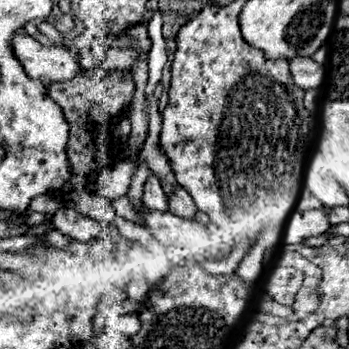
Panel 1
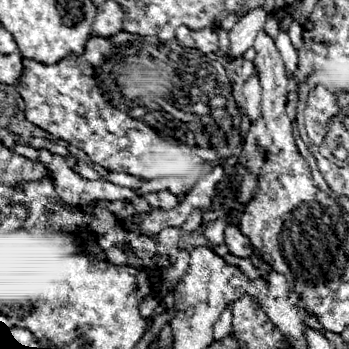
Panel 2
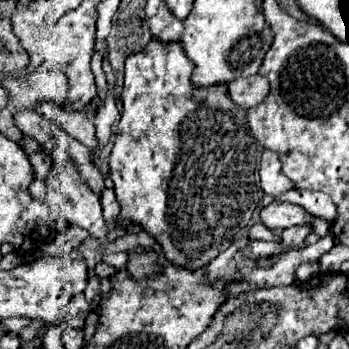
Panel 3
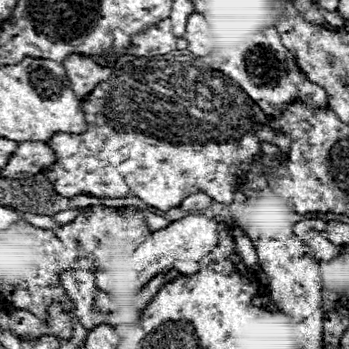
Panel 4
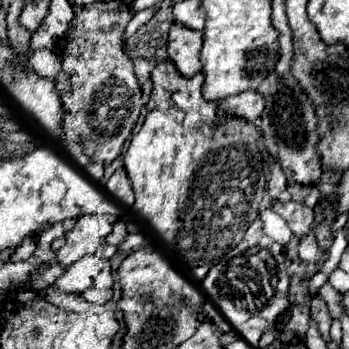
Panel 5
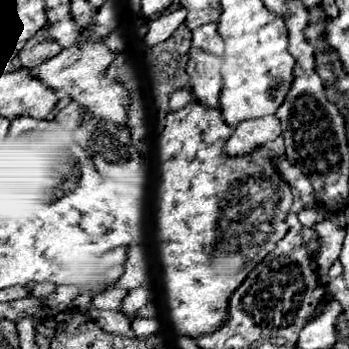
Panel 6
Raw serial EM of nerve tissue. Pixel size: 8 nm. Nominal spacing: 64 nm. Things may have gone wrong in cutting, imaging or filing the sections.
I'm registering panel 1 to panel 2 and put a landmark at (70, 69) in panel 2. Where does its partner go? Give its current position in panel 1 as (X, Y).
(243, 57)

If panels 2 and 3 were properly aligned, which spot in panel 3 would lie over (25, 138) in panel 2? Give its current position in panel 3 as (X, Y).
(108, 61)

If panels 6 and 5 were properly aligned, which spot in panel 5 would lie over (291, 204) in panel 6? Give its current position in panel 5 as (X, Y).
(259, 191)

